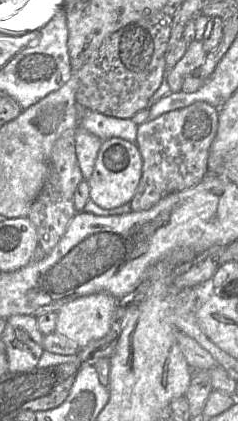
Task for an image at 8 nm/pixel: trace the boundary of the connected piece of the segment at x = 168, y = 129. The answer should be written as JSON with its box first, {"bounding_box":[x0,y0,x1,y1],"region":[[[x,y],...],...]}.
{"bounding_box":[130,101,219,212],"region":[[[203,101],[176,109],[148,119],[138,125],[136,145],[142,157],[142,175],[136,192],[130,202],[133,212],[148,210],[169,194],[184,191],[198,185],[208,173],[208,155],[218,129],[219,109]]]}

